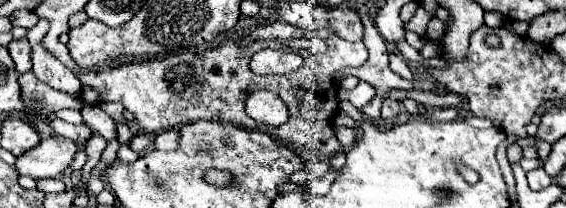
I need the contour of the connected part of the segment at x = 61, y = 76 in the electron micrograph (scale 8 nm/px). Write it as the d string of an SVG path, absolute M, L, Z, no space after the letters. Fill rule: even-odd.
M39 20L27 34L29 44L31 44L31 60L33 60L33 72L35 76L49 84L55 90L67 92L71 96L79 96L79 78L55 56L51 56L43 46L41 40L49 30L49 22L47 20Z

